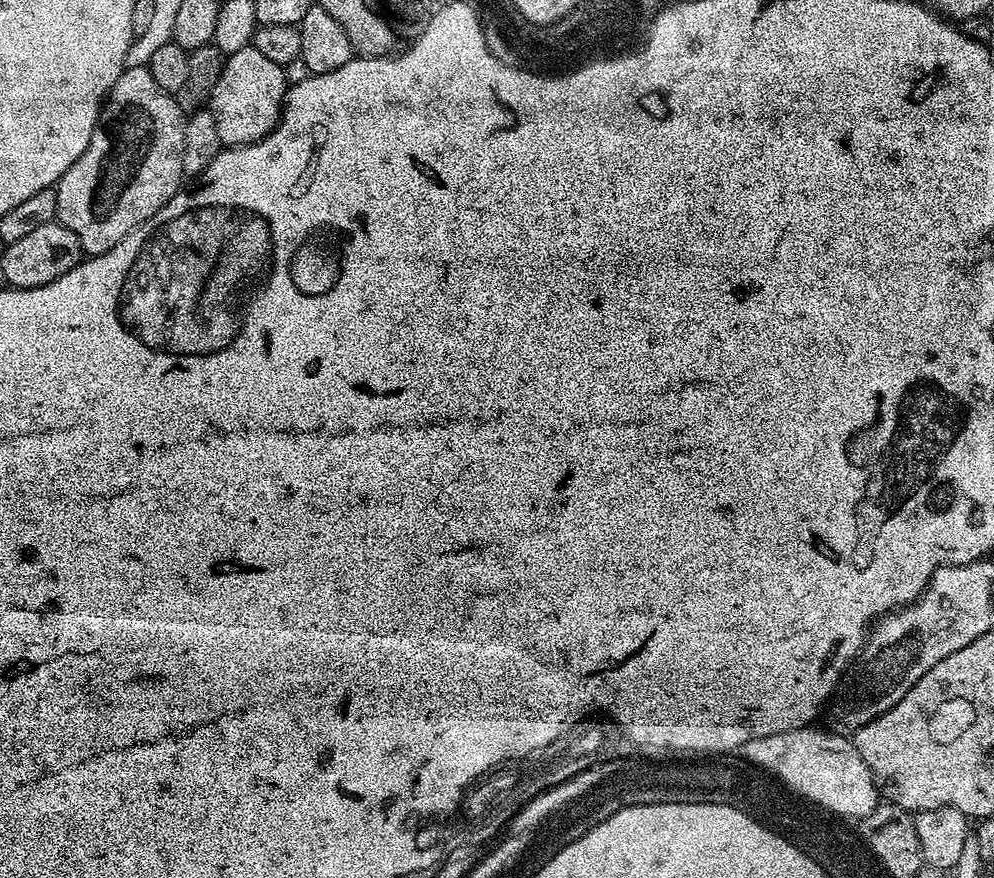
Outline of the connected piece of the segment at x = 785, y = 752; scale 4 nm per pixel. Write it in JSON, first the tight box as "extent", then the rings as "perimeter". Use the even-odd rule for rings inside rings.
{"extent":[746,732,878,816],"perimeter":[[[809,732],[774,736],[747,744],[746,751],[752,759],[765,764],[784,780],[807,793],[814,800],[840,809],[845,814],[861,813],[868,816],[878,803],[878,784],[872,772],[858,754],[855,743],[847,735],[832,732],[829,736],[813,736]]]}

